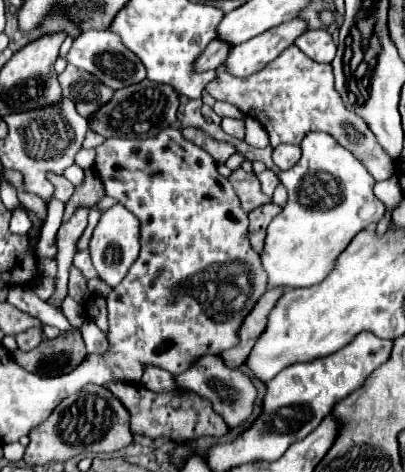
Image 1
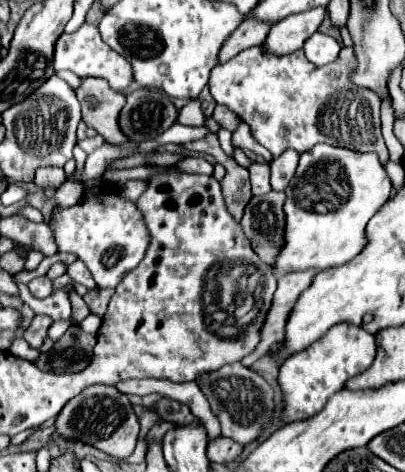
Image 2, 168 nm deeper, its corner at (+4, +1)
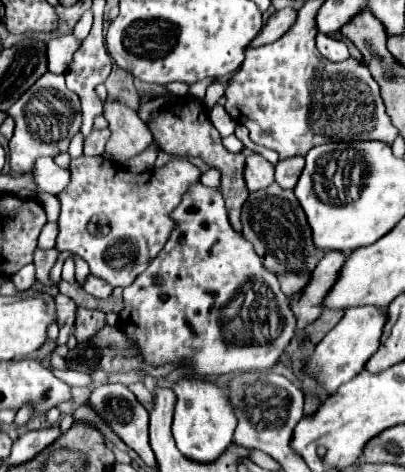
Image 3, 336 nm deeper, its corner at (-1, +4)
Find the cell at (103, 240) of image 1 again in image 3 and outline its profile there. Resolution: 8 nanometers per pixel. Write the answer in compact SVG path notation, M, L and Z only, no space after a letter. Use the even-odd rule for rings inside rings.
M81 156L71 160L71 182L59 192L61 200L61 216L59 216L59 236L55 248L59 252L75 252L79 254L91 268L91 272L105 282L115 286L129 286L137 274L141 274L149 262L159 254L169 238L169 230L173 230L173 220L169 212L181 202L181 194L189 188L189 184L197 182L201 172L189 160L171 160L163 168L153 168L143 174L133 174L119 164L109 164L101 158Z

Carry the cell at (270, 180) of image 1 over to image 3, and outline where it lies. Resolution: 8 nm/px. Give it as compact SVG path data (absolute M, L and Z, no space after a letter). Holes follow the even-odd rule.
M259 154L247 156L247 164L245 164L245 182L247 182L247 186L249 186L251 192L263 190L263 188L271 186L271 184L275 182L273 174L275 174L275 166L269 164L263 156L259 156Z

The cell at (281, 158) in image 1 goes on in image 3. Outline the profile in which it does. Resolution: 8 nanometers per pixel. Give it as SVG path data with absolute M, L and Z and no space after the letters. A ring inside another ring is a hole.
M301 156L281 160L275 166L275 182L283 188L293 188L297 184L297 178L301 176L303 166L305 166L305 158L301 158Z

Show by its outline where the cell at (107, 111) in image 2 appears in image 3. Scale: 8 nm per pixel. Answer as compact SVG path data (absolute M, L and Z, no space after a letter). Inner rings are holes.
M107 100L103 104L103 116L109 122L111 138L107 142L107 152L111 152L119 162L143 152L151 142L153 134L137 118L137 112L119 100Z

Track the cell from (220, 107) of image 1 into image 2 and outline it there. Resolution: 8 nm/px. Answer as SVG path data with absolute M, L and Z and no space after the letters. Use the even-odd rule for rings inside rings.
M216 105L212 117L216 119L218 125L226 127L228 131L234 131L234 129L238 127L238 123L240 123L240 119L238 119L238 117L228 109L228 107L224 107L224 105Z

